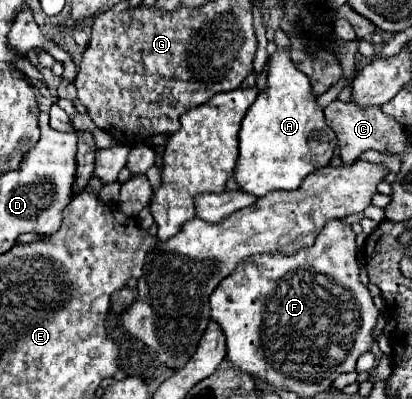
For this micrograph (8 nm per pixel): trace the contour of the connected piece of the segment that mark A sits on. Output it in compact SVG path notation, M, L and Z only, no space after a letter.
M291 46L275 50L267 60L267 88L241 122L239 160L233 174L239 188L259 198L273 190L295 190L307 174L329 164L335 148L337 136L325 122L311 80L291 60Z

